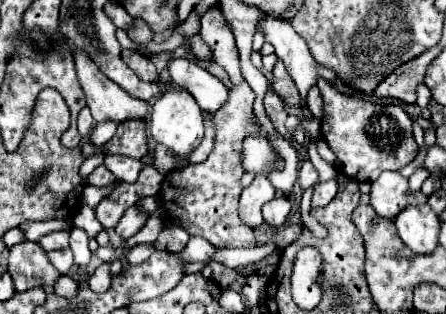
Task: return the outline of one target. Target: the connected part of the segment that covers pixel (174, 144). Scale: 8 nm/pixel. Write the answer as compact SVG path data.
M172 87L172 89L164 91L152 105L150 135L156 143L168 147L180 159L176 169L182 169L184 165L188 165L190 153L200 145L200 139L204 137L204 115L202 115L196 99L186 89L180 89L180 87Z

